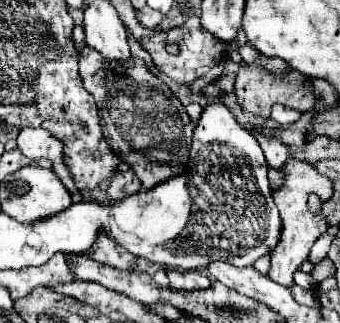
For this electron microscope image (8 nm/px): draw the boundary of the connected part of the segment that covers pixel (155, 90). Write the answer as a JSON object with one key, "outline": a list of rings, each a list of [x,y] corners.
{"outline":[[[93,48],[81,50],[79,72],[85,90],[97,102],[107,144],[121,162],[131,166],[145,190],[151,190],[159,182],[175,178],[185,170],[195,124],[187,118],[185,106],[165,82],[155,78],[137,58],[129,58],[125,64],[107,64]]]}

